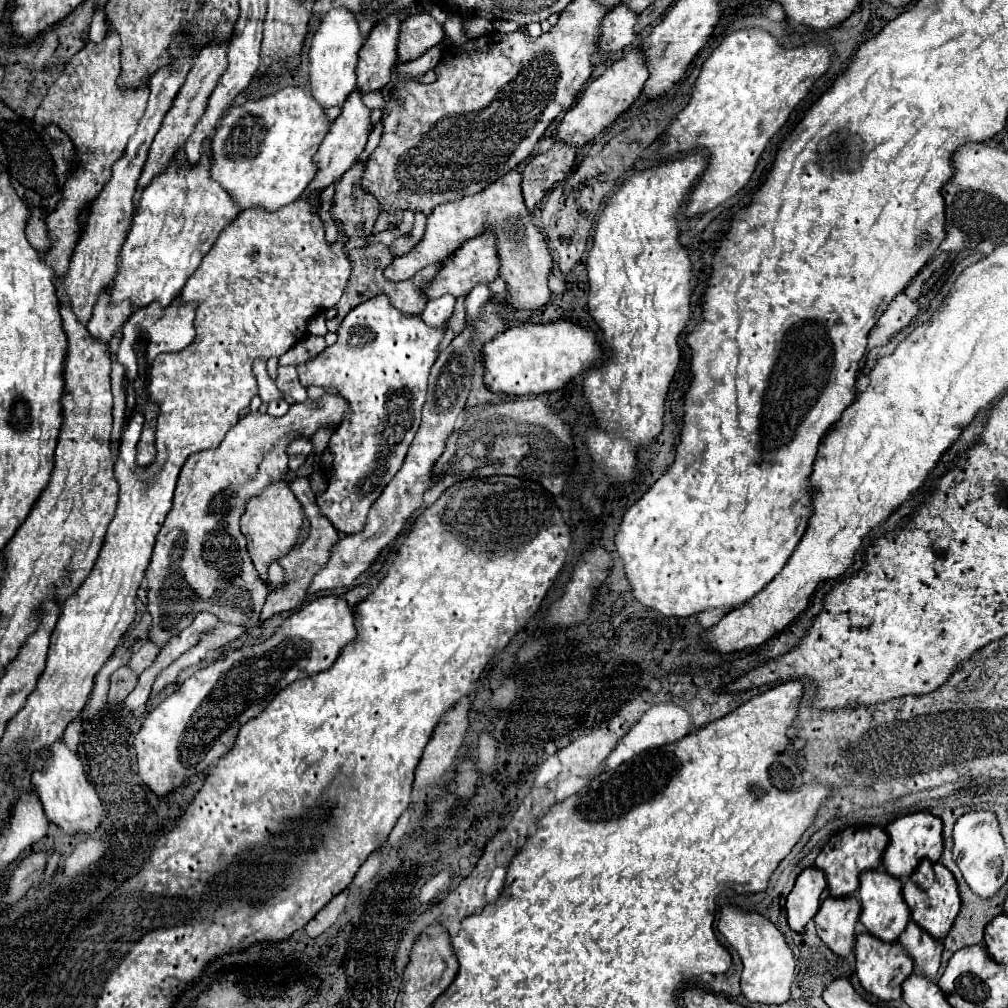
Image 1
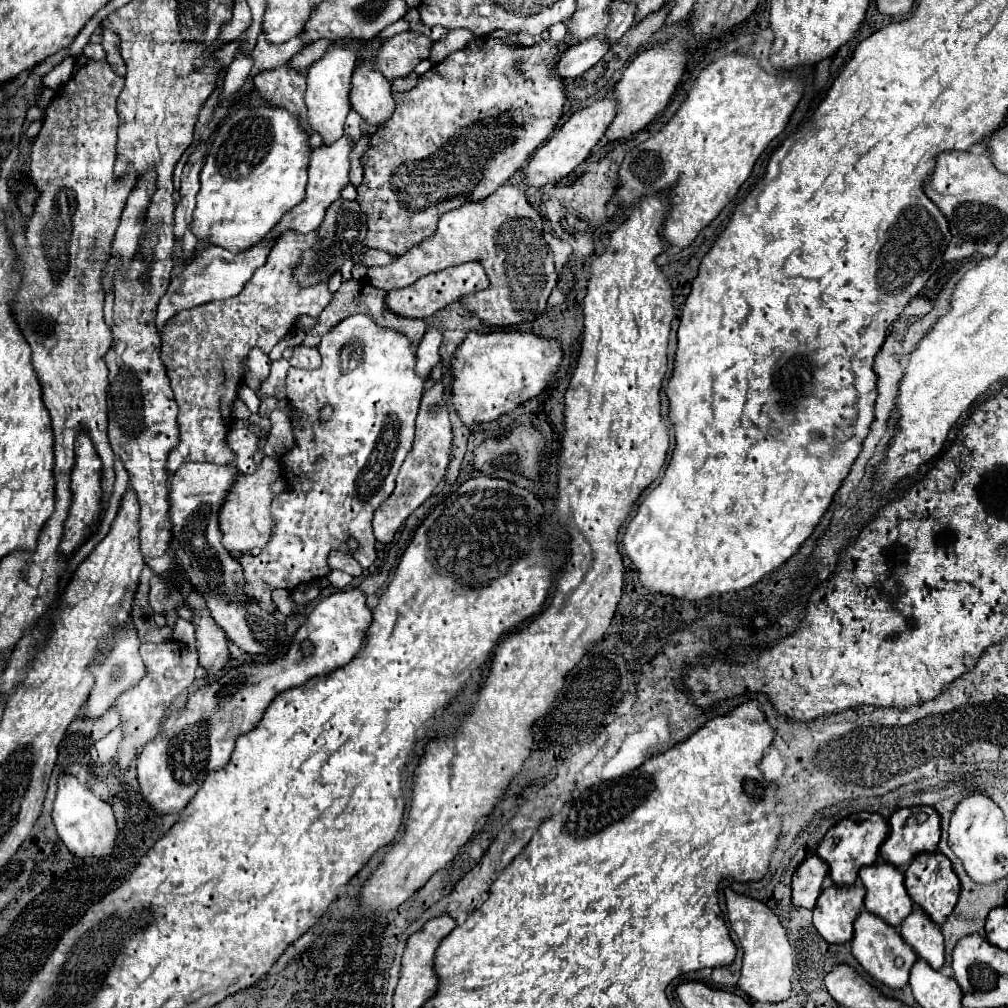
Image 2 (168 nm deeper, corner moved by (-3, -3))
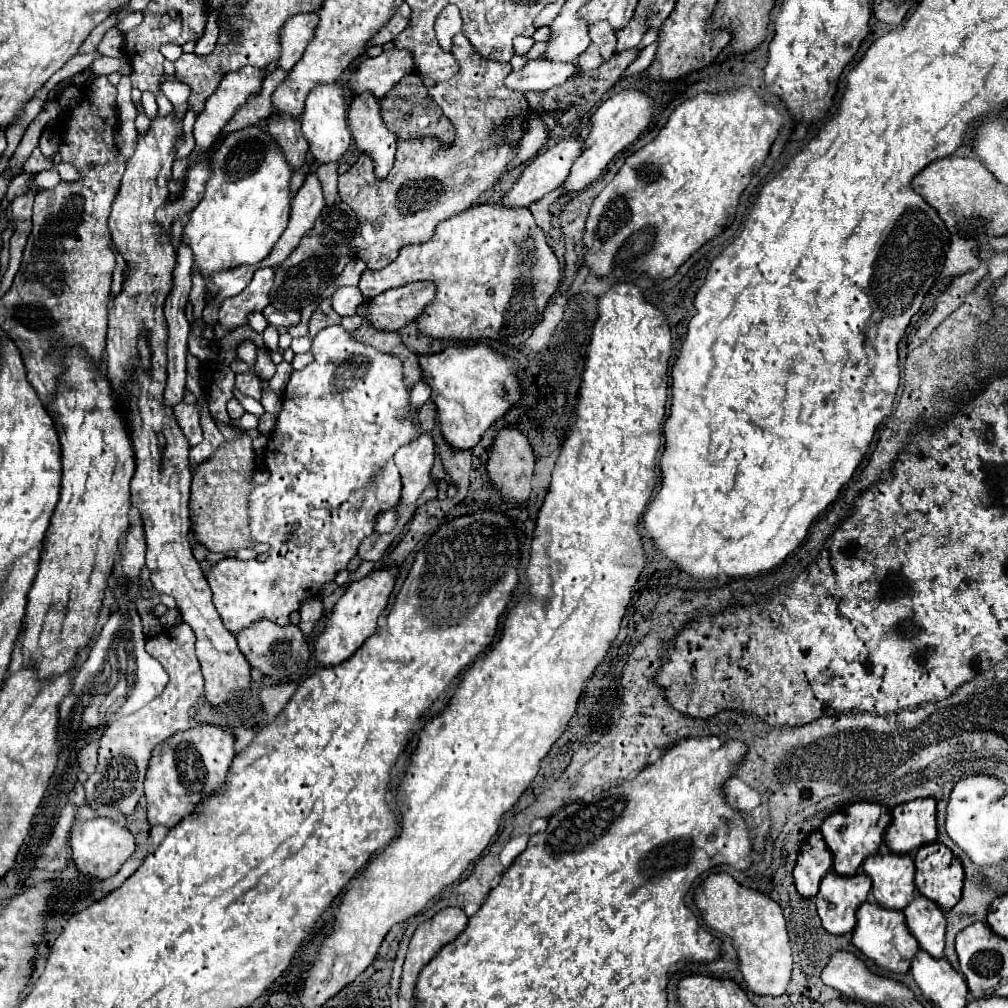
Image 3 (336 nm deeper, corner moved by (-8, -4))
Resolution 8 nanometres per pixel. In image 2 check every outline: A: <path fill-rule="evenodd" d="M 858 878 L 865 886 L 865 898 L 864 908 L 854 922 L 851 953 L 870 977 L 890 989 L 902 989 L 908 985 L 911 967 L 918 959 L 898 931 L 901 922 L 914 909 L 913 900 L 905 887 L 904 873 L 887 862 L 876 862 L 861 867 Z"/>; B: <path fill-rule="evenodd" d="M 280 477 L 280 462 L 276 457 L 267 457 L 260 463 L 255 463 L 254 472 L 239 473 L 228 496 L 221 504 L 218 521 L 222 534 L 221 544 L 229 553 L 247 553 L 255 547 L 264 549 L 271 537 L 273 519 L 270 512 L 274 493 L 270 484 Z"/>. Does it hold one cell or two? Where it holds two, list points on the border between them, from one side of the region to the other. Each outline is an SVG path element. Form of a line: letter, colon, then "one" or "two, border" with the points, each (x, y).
A: two, border (863, 909), (877, 915), (892, 927), (897, 928)
B: one

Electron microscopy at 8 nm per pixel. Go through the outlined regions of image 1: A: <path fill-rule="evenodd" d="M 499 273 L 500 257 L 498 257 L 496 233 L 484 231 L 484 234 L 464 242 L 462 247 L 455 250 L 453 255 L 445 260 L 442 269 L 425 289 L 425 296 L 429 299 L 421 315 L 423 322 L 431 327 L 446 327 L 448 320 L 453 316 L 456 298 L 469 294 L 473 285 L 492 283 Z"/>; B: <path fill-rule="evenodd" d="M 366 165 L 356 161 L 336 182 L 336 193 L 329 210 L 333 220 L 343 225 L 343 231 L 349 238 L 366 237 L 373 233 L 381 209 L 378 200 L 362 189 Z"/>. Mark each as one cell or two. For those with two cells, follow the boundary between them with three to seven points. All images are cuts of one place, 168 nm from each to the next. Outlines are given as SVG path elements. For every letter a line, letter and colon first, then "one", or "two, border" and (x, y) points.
A: two, border (455, 298), (449, 293), (444, 293), (437, 298), (429, 299)
B: one

